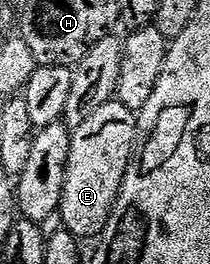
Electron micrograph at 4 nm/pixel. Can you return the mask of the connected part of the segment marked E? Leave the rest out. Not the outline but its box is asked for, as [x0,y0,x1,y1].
[57,99,139,239]

